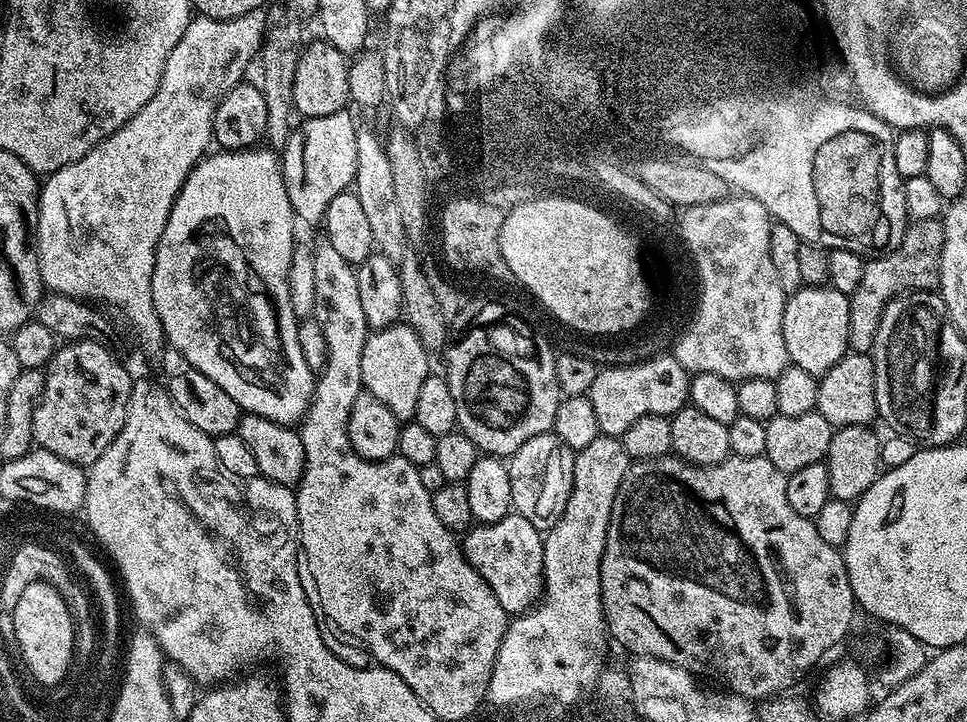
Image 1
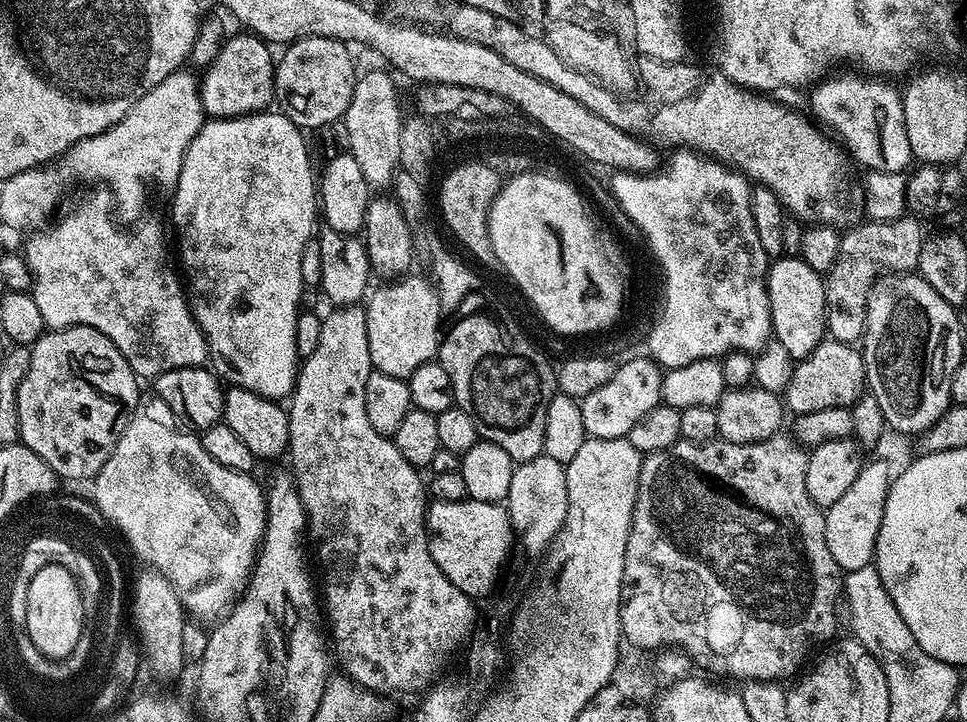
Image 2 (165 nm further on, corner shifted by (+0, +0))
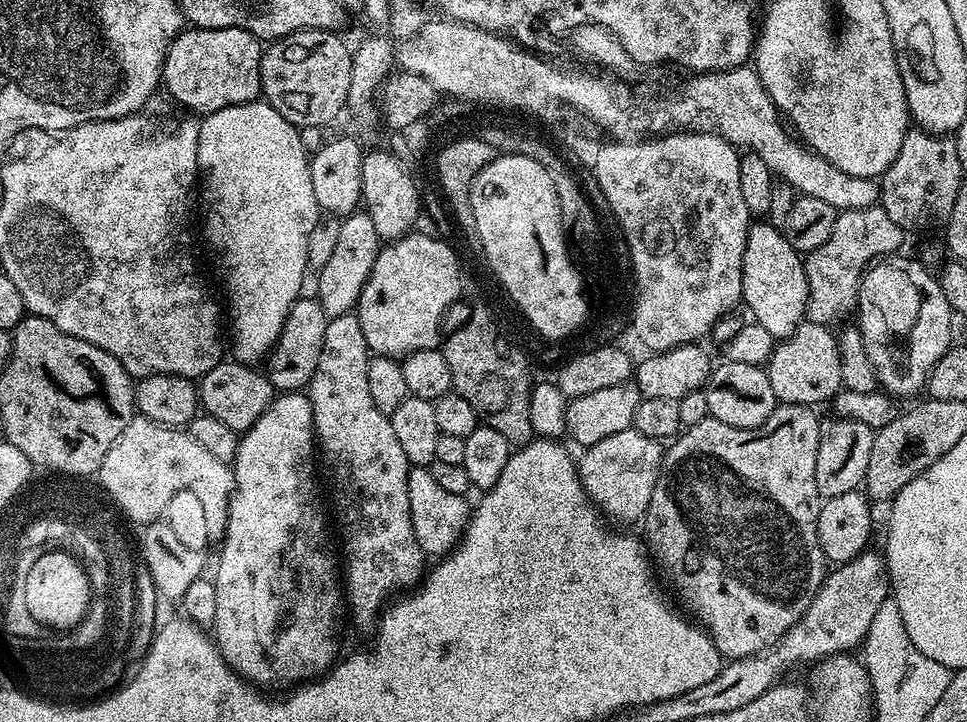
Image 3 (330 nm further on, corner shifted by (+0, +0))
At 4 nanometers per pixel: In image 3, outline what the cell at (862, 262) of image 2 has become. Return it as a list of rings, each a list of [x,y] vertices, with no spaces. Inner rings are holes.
[[[882,207],[841,211],[834,222],[834,230],[830,230],[830,238],[826,238],[818,250],[803,257],[808,283],[808,301],[804,311],[807,323],[832,326],[840,312],[848,312],[851,308],[853,311],[858,304],[860,280],[866,269],[881,258],[899,253],[904,236],[905,229],[900,228]]]

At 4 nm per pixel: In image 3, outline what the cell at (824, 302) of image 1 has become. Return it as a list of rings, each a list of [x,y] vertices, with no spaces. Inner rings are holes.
[[[756,222],[748,229],[746,254],[742,266],[742,300],[752,311],[751,319],[766,326],[777,338],[787,338],[805,319],[808,283],[801,253],[790,246],[781,229],[767,222]]]

